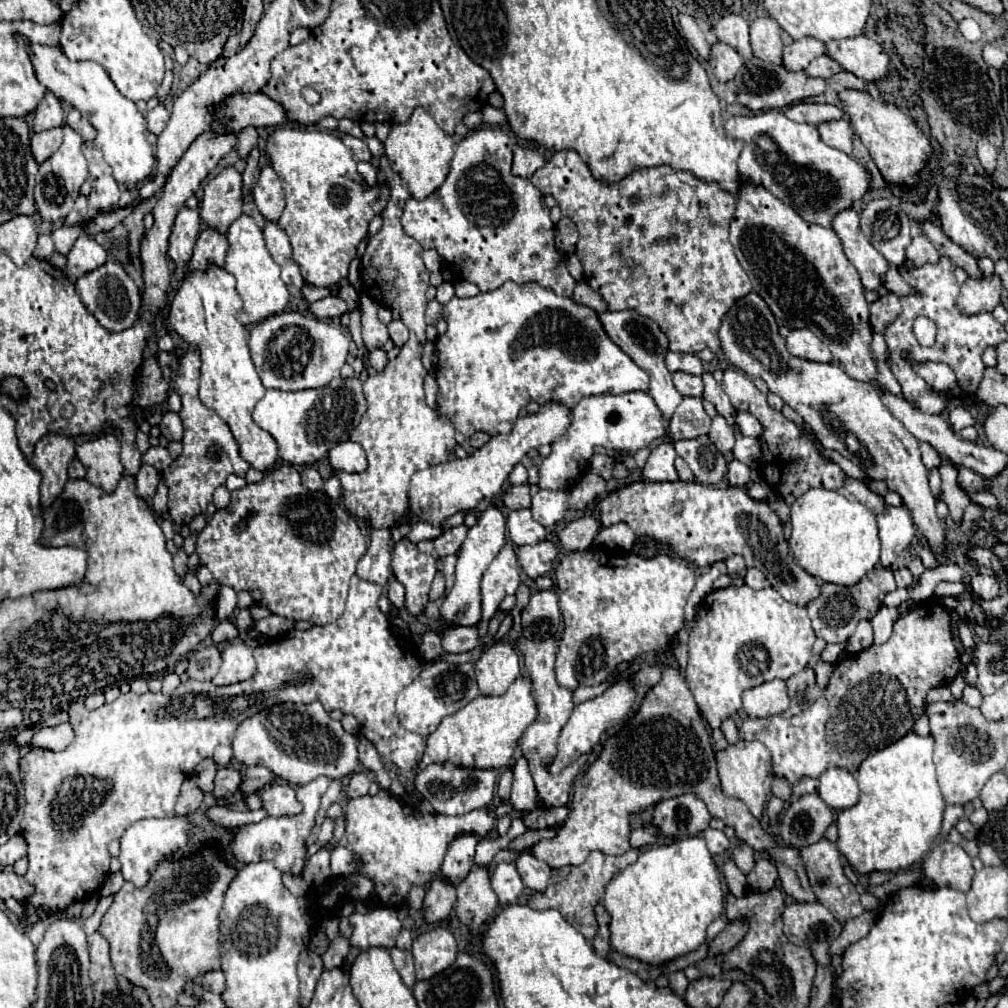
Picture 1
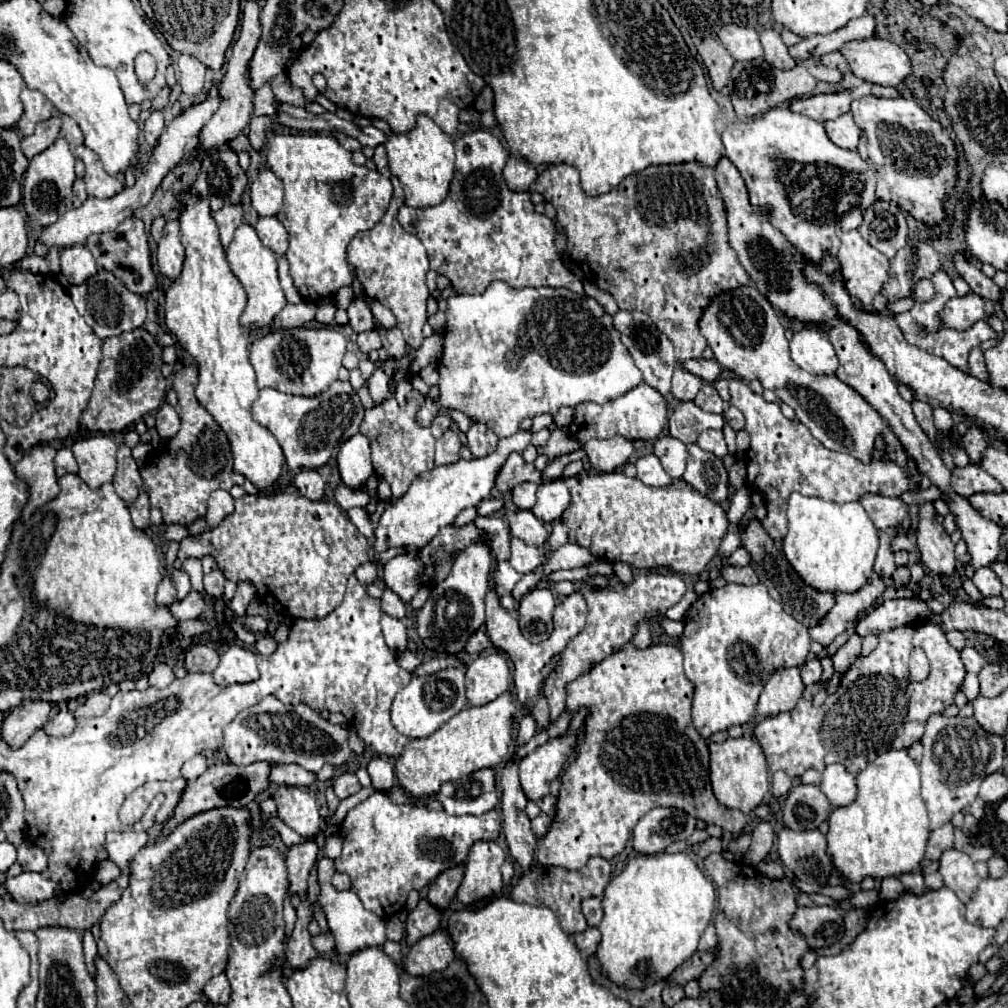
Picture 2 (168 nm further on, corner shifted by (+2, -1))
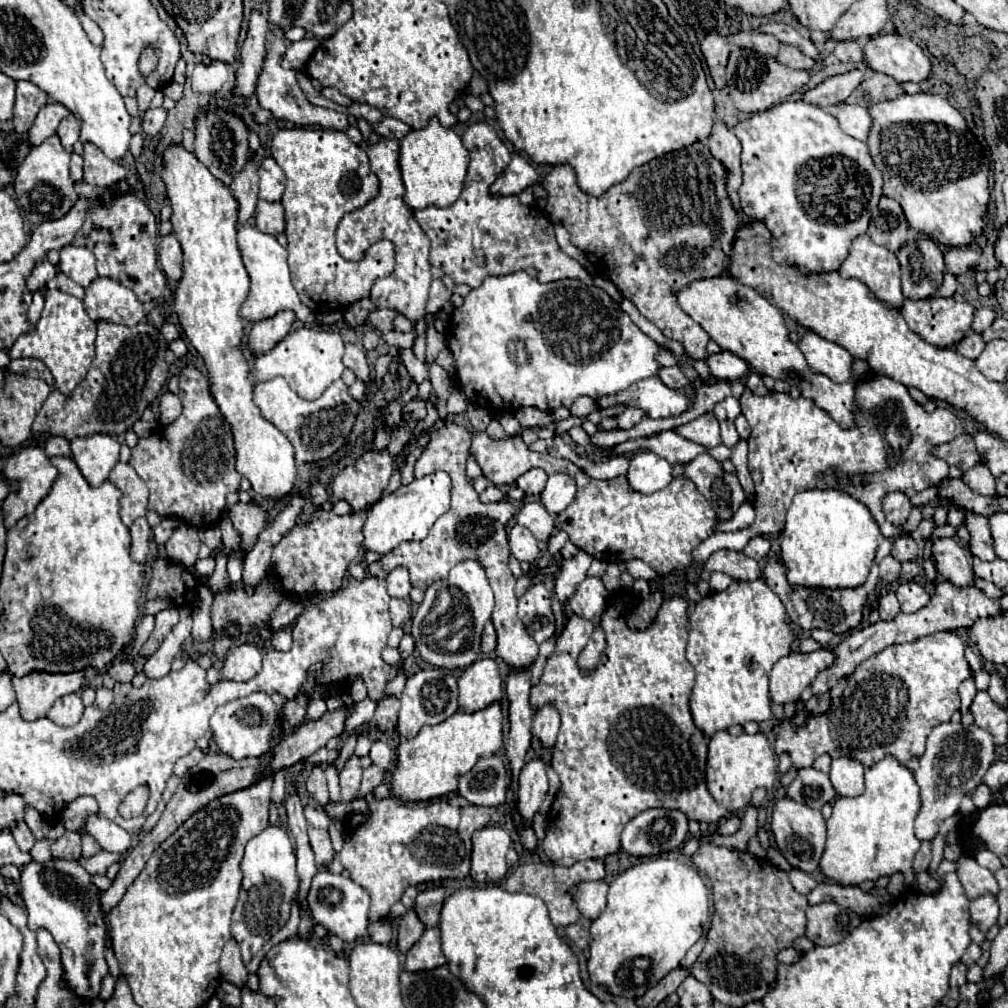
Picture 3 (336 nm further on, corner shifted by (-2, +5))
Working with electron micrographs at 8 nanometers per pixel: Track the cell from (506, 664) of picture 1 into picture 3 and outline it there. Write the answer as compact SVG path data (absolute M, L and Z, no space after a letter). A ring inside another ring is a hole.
M479 659L457 679L459 685L459 711L475 713L491 703L499 701L503 695L503 679L495 659Z

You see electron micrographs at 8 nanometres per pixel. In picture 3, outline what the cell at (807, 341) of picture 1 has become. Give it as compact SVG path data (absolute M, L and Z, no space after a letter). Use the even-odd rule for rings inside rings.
M807 331L799 341L799 349L807 359L807 365L815 373L827 375L835 383L849 381L853 375L853 357L847 349Z

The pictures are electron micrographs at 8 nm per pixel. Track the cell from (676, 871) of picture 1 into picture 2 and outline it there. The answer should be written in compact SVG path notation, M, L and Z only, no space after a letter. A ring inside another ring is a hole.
M689 853L637 855L605 887L605 917L599 925L603 939L597 947L603 973L619 985L637 989L667 979L675 967L697 951L699 937L711 923L713 909L715 887Z

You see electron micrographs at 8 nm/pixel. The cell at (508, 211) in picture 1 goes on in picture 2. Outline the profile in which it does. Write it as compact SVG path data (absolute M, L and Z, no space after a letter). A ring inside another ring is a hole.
M477 129L465 133L455 141L457 161L455 161L455 177L449 185L449 193L443 203L435 207L413 209L403 205L399 209L399 223L411 235L415 235L427 249L431 269L447 275L457 293L479 295L483 293L495 279L509 283L511 287L565 287L575 293L583 293L581 281L571 275L569 269L561 263L561 257L553 245L555 223L547 215L535 213L535 205L527 191L511 191L503 179L503 167L509 157L503 143L489 131Z

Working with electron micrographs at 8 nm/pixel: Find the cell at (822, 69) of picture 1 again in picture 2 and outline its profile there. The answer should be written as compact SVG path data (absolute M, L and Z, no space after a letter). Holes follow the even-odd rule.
M833 51L833 53L823 55L819 61L821 61L823 65L827 65L827 67L837 67L841 73L847 73L847 71L849 71L847 61L845 61L845 57L843 57L839 51Z

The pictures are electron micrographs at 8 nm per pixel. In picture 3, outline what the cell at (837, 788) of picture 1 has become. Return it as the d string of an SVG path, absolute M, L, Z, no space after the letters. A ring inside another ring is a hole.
M839 757L831 763L831 783L835 791L843 797L857 797L863 793L863 763Z

